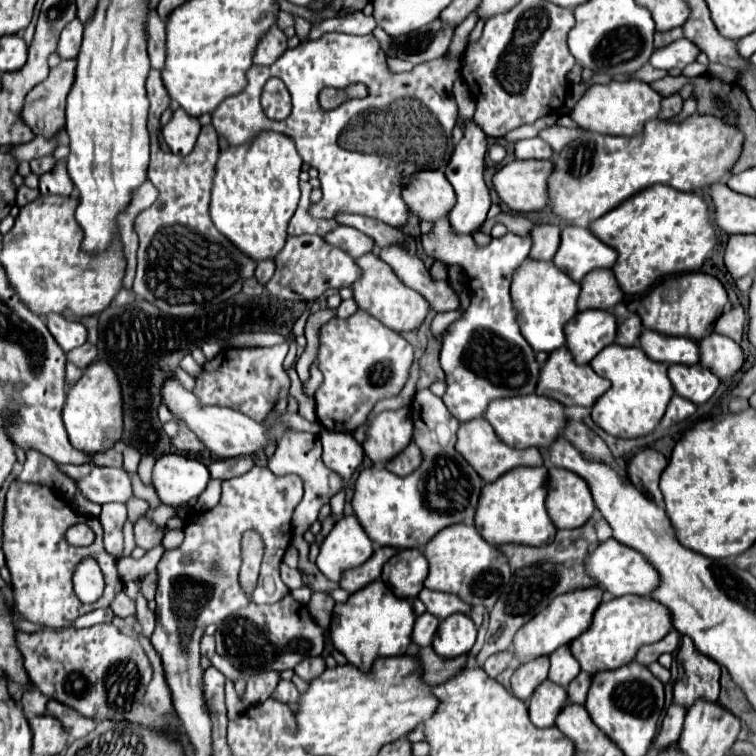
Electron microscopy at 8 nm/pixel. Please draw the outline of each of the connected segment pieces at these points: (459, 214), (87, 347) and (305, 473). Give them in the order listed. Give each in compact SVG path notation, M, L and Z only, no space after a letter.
M466 123L464 139L456 145L454 157L450 159L450 165L446 167L446 177L452 183L452 187L456 189L456 197L458 197L454 209L448 215L454 233L462 233L462 235L474 233L484 223L486 213L490 209L490 191L484 183L486 149L488 149L488 141L486 141L486 135L482 133L482 129L478 129L476 123Z
M84 343L82 347L66 353L66 361L74 363L80 369L86 369L94 359L96 359L96 345L90 345L90 343Z
M286 433L286 437L282 437L282 441L278 441L274 455L268 459L268 469L274 475L296 473L304 483L304 497L298 503L294 517L292 517L292 527L298 535L306 533L306 529L316 521L320 507L326 505L338 491L342 491L346 487L344 479L338 473L334 473L322 465L320 453L322 453L322 445L318 441L318 435L314 435L314 433Z

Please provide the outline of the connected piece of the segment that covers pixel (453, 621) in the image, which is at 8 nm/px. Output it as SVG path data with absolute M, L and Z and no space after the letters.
M454 613L442 621L438 633L434 637L434 651L440 657L452 659L458 655L466 655L476 641L476 625L468 615Z

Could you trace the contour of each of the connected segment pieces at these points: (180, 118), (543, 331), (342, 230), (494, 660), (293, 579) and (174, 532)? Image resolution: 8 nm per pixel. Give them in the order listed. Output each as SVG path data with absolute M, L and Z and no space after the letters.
M178 109L178 111L174 111L172 119L162 129L162 133L164 133L164 139L166 139L168 147L172 149L172 153L188 155L196 145L196 139L200 133L200 123L196 117L190 117L190 115L182 113L182 109Z
M526 259L522 263L522 269L514 273L510 293L514 309L518 311L520 331L536 353L538 351L550 353L566 345L564 327L578 313L576 303L580 295L580 285L576 281L572 281L566 273L562 273L552 261Z
M338 225L330 233L326 233L324 241L328 245L342 249L344 253L348 253L354 259L366 255L374 247L374 241L370 241L370 237L366 237L364 233L358 233L358 229L354 229L354 227L344 227L344 225Z
M504 651L504 653L496 653L492 655L486 663L484 663L484 671L490 675L490 677L498 677L510 663L512 663L512 653L510 651Z
M282 563L282 581L290 587L290 589L298 589L298 587L304 587L304 581L302 581L302 573L298 569L290 569L288 565Z
M168 529L166 535L164 535L164 539L162 539L162 545L166 549L174 549L180 543L182 543L182 529Z

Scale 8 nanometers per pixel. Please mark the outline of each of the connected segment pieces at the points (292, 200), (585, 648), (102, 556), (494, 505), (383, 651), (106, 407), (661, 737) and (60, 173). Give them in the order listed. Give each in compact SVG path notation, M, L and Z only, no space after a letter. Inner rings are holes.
M266 131L246 145L228 147L220 153L212 187L210 217L216 229L246 257L264 261L274 259L282 251L288 239L288 221L300 199L300 167L302 159L296 153L294 141L274 131Z
M624 595L616 597L608 603L602 603L592 619L592 625L570 643L570 651L580 663L582 671L594 675L598 671L610 671L628 665L638 647L646 643L656 643L668 635L672 627L670 613L662 609L662 605L654 605L654 601L638 595Z
M12 481L6 495L6 511L4 511L4 545L6 565L12 575L12 593L14 593L14 611L42 627L64 629L70 627L80 615L90 613L100 607L110 607L114 597L122 591L122 581L116 573L116 559L106 553L102 545L102 527L96 517L86 517L64 501L58 493L50 491L44 485L26 485L20 481ZM76 523L88 523L88 527L96 533L96 539L88 547L72 547L64 541L64 533L68 527ZM92 555L106 581L106 589L96 603L82 603L72 589L72 573L76 565Z
M516 467L498 477L494 483L482 487L482 497L476 513L476 529L492 545L524 543L524 545L548 545L556 527L546 511L546 483L548 469L542 467Z
M374 581L366 585L366 589L360 589L358 593L352 593L346 603L338 603L332 613L330 623L330 635L334 641L334 647L360 671L370 669L376 657L396 657L406 655L412 645L412 629L414 629L416 613L412 609L412 603L408 599L396 597L384 581Z
M94 361L78 383L68 389L62 421L72 447L82 453L106 451L122 437L122 395L118 393L116 373L104 361Z
M670 705L668 713L662 721L662 729L654 739L654 751L660 753L660 751L672 747L680 739L680 733L684 729L684 717L686 717L686 711L682 711L678 705Z
M58 161L58 165L52 171L40 177L40 193L60 197L70 197L74 193L74 185L66 173L66 161Z

